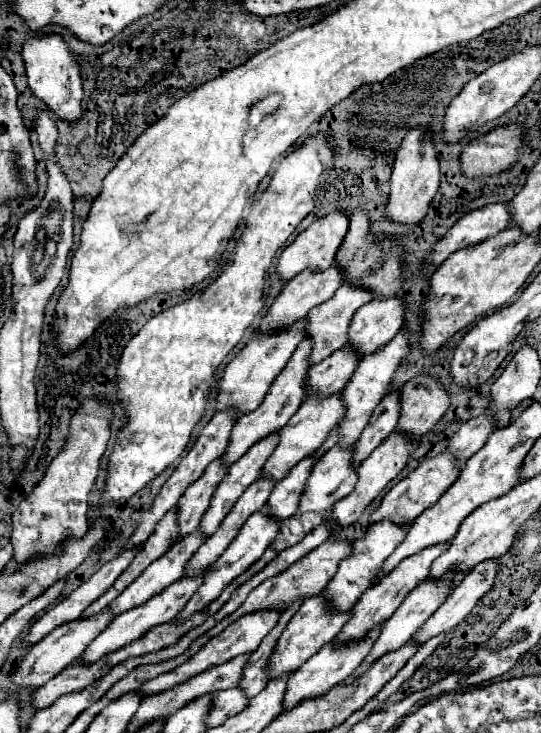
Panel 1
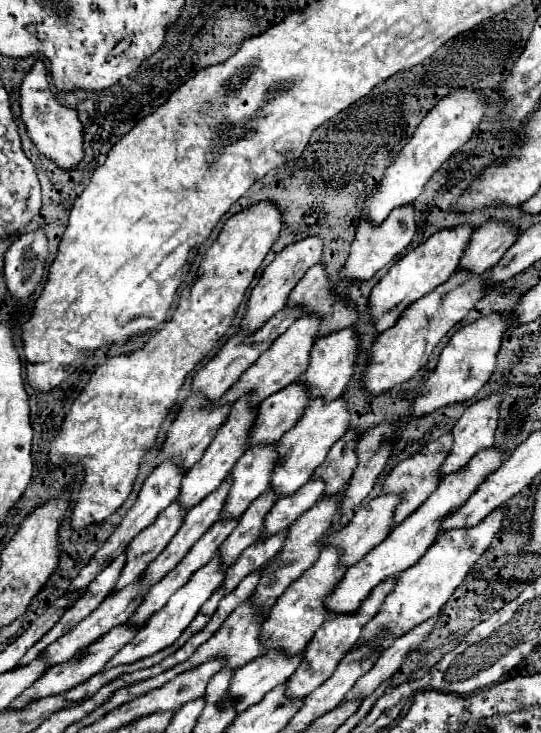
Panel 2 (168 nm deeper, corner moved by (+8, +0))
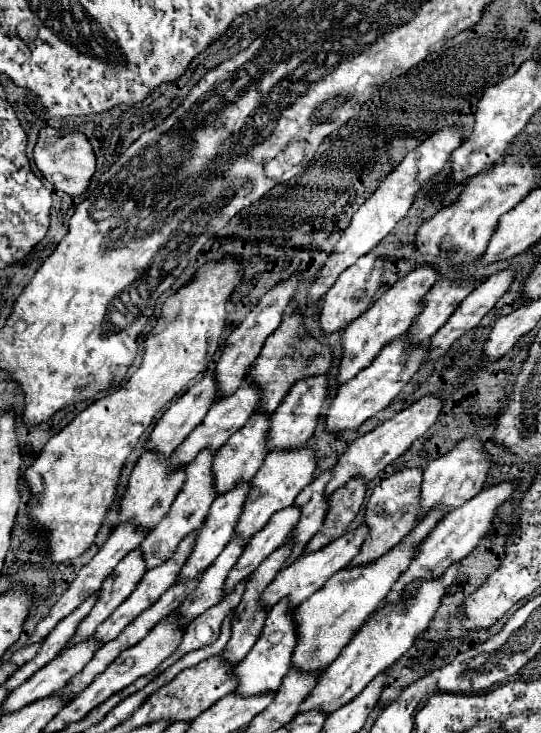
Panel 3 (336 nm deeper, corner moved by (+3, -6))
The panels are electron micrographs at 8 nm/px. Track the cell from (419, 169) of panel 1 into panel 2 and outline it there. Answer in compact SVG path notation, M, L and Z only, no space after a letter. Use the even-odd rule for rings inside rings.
M406 204L406 208L394 208L394 212L390 212L390 216L378 226L374 228L374 224L370 224L370 220L366 220L366 224L358 224L354 242L352 242L352 250L350 250L350 258L344 266L344 276L350 280L370 280L380 268L384 268L394 256L398 256L414 238L416 234L416 214L414 214L414 206Z

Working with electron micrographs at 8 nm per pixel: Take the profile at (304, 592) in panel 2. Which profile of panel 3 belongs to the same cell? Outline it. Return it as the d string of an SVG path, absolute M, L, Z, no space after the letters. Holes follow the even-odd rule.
M281 600L267 612L267 622L261 630L259 640L255 642L247 658L239 662L239 670L235 670L235 676L239 678L239 688L235 688L237 696L259 696L259 694L275 692L279 688L279 682L291 668L291 656L297 644L295 634L297 630L293 622L293 608L285 600Z

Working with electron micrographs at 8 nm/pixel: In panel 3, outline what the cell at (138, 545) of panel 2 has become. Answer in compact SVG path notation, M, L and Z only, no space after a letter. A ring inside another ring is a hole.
M133 550L129 552L111 572L111 576L105 578L101 590L99 590L99 598L91 610L91 614L87 614L87 618L83 618L83 622L79 624L79 628L75 630L75 638L71 642L67 642L65 648L71 648L79 642L89 640L97 626L107 620L113 610L135 590L135 586L139 584L139 580L143 578L143 574L147 572L147 566L141 558L141 550Z

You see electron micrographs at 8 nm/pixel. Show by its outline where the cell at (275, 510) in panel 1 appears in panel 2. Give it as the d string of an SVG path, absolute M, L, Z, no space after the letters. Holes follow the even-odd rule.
M264 492L240 516L240 522L234 528L234 532L220 546L222 562L226 566L228 564L234 564L234 560L238 558L238 554L260 538L260 534L264 530L264 518L266 518L266 514L270 512L272 506L274 506L274 496L270 496L270 492Z

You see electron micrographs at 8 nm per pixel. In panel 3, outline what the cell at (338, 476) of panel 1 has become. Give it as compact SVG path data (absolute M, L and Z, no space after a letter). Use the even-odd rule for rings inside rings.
M289 506L275 512L275 516L265 524L265 528L247 542L243 554L239 556L239 562L231 568L231 574L227 576L227 590L231 590L231 586L235 586L239 578L247 578L247 574L251 574L273 550L277 550L287 540L297 522L297 506Z

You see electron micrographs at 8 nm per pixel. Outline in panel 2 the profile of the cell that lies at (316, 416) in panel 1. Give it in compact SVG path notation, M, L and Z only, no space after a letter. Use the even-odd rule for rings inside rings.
M260 444L244 452L230 476L234 480L222 516L242 516L252 500L270 488L270 472L274 468L274 446Z

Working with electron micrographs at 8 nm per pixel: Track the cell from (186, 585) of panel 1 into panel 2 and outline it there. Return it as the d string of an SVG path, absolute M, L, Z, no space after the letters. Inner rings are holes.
M126 624L114 626L110 632L106 632L106 636L102 636L100 640L96 640L94 644L90 644L90 648L86 648L86 652L82 652L78 658L68 660L66 664L56 664L56 666L52 666L50 670L46 670L42 678L38 678L26 692L22 692L22 694L10 704L10 708L22 708L22 706L26 706L30 700L34 700L34 698L52 696L52 694L66 692L66 690L78 686L80 682L84 682L84 680L88 680L90 676L94 676L96 672L100 672L100 670L106 666L106 662L110 660L110 656L114 656L114 652L118 652L118 648L122 648L122 644L128 644L140 630L142 630L142 628L126 628Z

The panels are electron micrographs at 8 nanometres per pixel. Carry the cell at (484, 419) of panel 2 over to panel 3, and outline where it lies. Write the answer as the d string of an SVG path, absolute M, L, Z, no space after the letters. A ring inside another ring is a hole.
M465 438L461 440L451 452L445 456L433 460L425 470L423 470L423 484L421 484L421 504L419 504L419 514L417 522L423 520L433 508L457 508L463 506L467 500L477 496L483 490L485 476L489 472L489 460L487 454L483 452L483 442L481 438Z

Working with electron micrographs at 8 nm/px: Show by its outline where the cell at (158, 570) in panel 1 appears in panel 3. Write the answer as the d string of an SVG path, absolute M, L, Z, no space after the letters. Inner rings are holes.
M89 638L69 650L63 650L55 662L49 662L43 670L35 672L23 686L11 692L1 706L3 714L11 714L13 710L21 710L23 706L37 702L39 698L47 698L59 692L75 674L83 670L83 666L93 658L99 644Z

